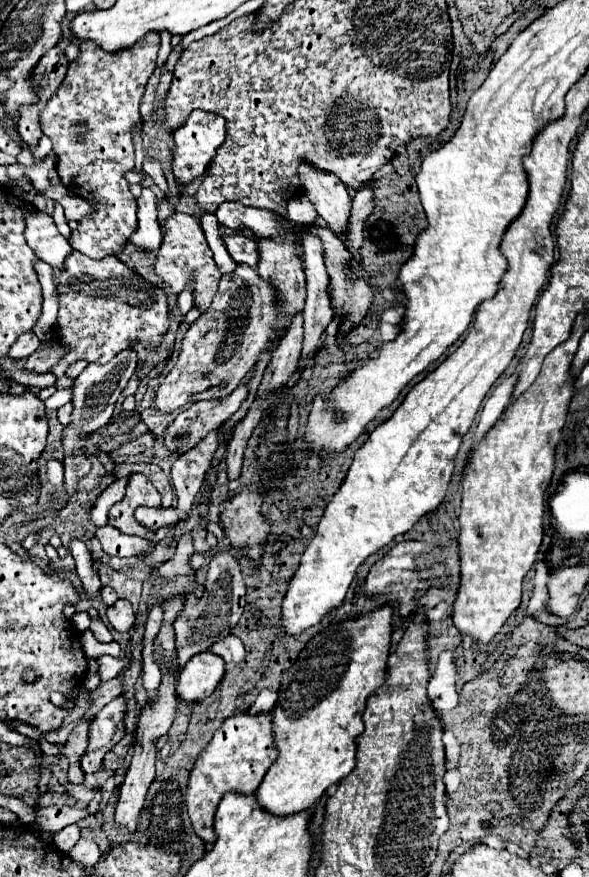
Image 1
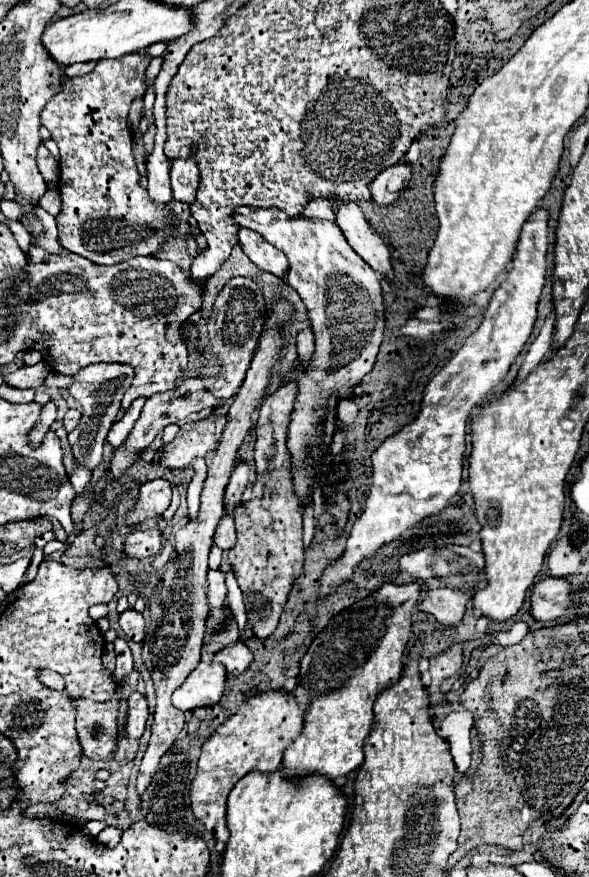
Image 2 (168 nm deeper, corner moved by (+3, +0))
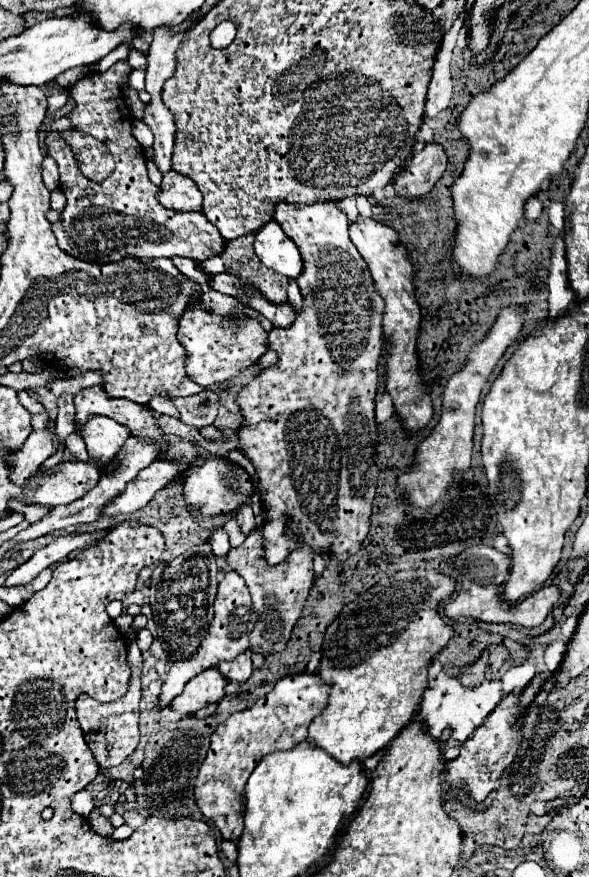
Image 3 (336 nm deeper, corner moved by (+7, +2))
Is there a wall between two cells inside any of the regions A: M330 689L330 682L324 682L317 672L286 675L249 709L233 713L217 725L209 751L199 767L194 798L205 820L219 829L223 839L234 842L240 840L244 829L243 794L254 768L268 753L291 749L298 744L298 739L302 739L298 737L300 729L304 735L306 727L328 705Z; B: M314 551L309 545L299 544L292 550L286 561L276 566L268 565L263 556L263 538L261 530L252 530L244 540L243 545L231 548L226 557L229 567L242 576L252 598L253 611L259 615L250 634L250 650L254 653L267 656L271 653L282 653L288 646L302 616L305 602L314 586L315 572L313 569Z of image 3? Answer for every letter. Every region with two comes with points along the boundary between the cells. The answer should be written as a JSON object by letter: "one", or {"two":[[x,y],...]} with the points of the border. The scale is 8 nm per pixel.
{"A":"one","B":"one"}

